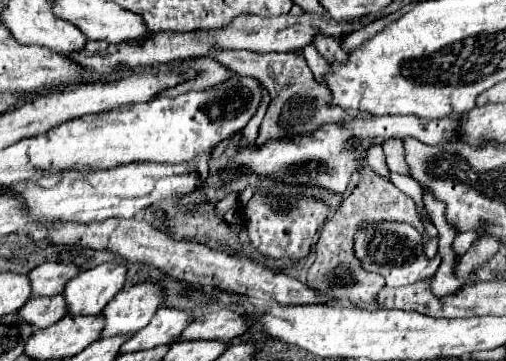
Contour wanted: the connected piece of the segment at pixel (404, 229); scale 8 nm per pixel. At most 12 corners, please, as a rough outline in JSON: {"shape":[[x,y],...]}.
{"shape":[[364,222],[354,254],[402,288],[432,278],[440,256],[406,222]]}

